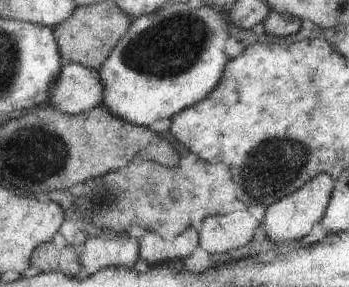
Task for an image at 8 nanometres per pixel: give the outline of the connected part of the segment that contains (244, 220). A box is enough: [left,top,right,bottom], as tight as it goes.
[197,210,257,254]

